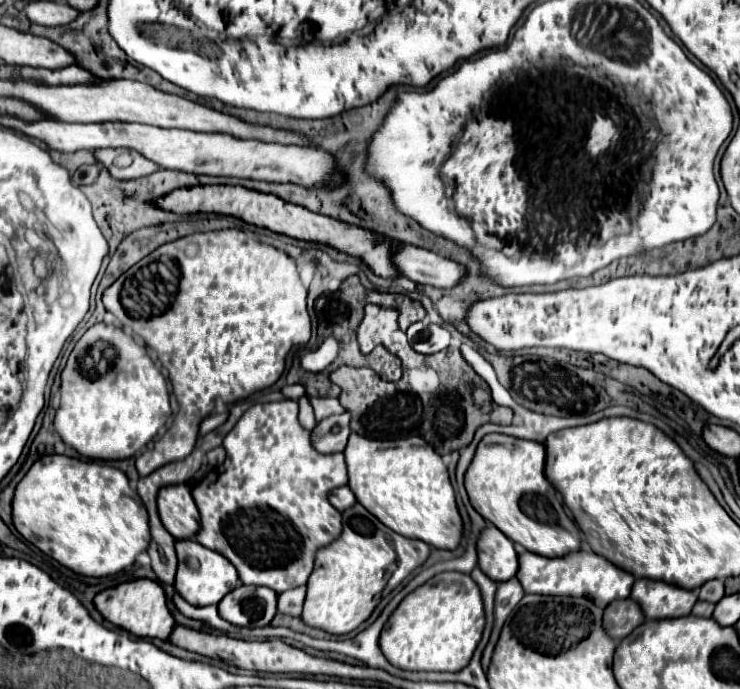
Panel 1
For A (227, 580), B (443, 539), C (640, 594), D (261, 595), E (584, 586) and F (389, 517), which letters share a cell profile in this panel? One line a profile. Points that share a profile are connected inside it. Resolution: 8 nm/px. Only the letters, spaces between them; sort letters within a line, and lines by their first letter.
A
B F
C
D
E

